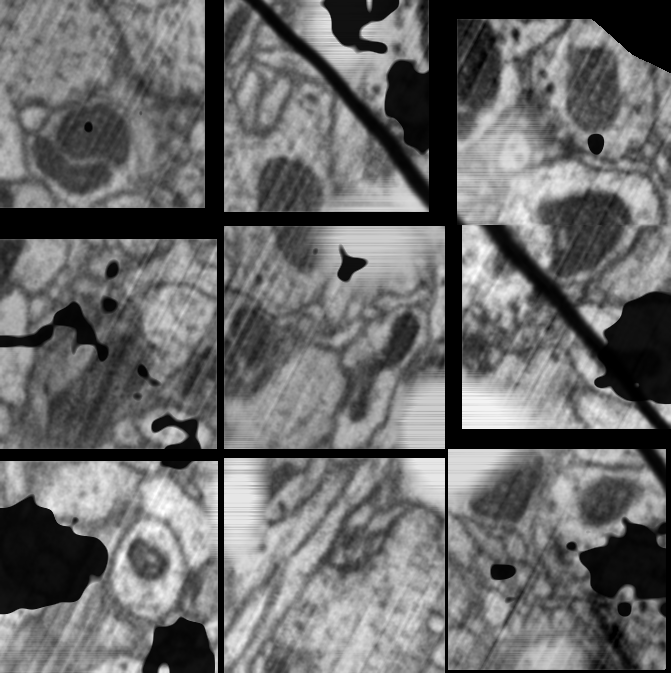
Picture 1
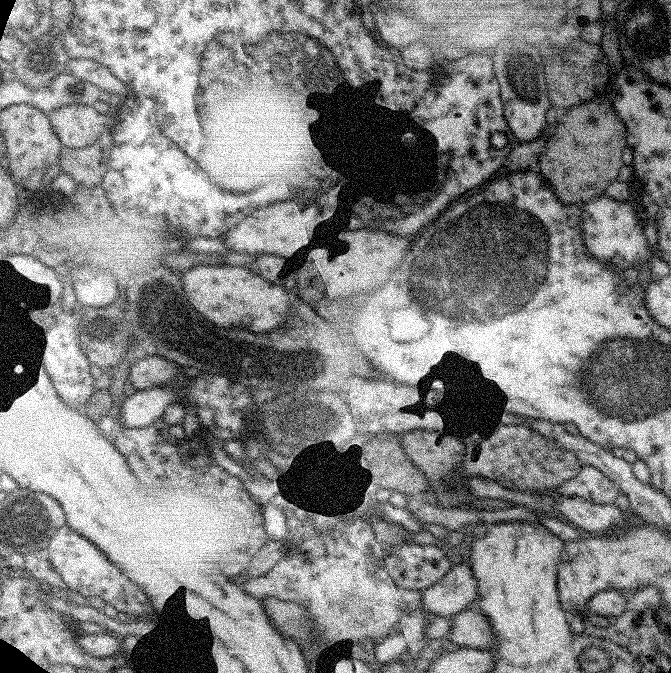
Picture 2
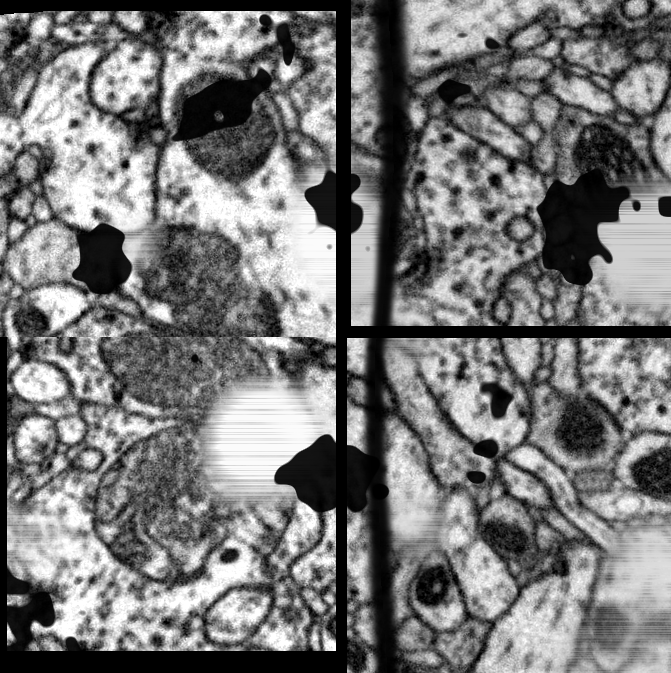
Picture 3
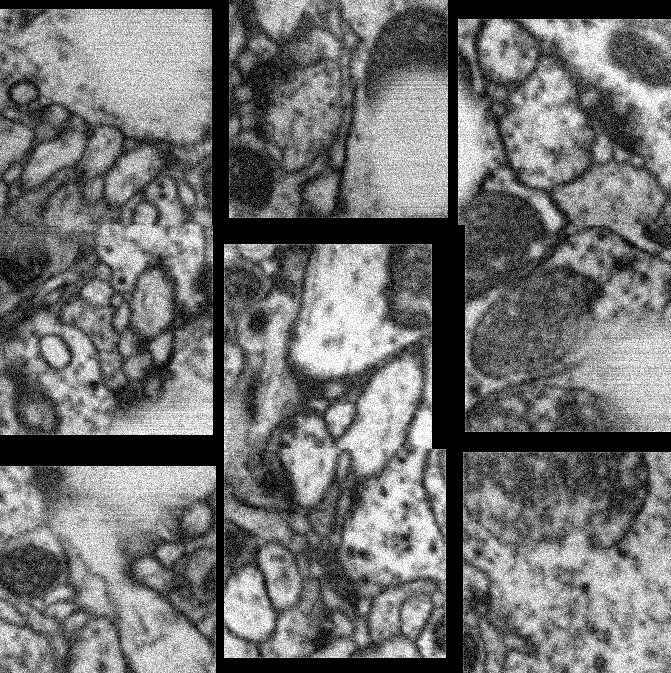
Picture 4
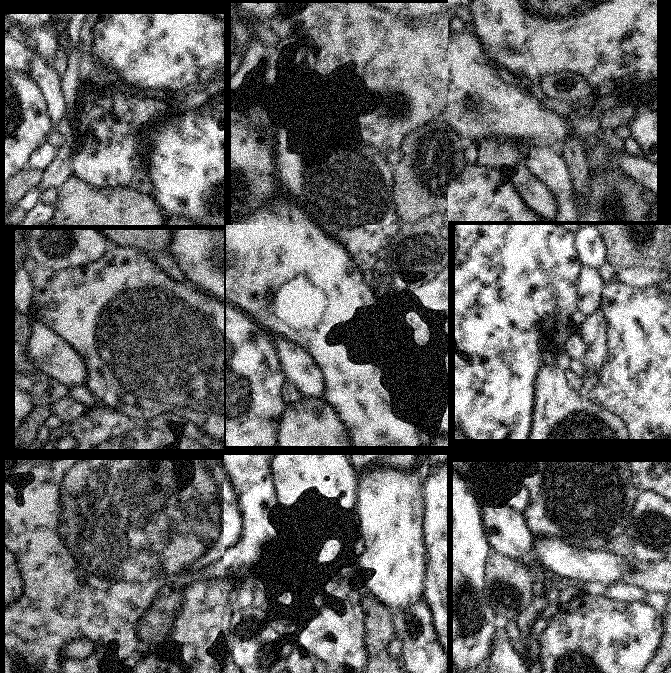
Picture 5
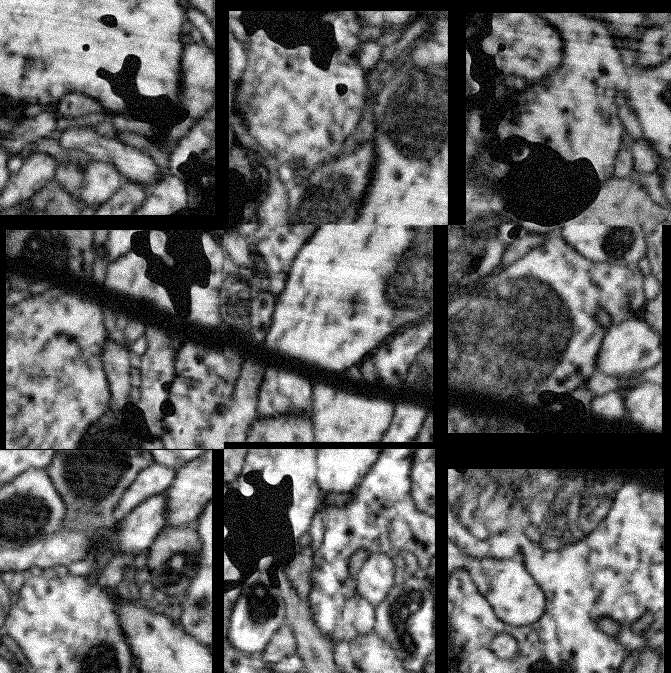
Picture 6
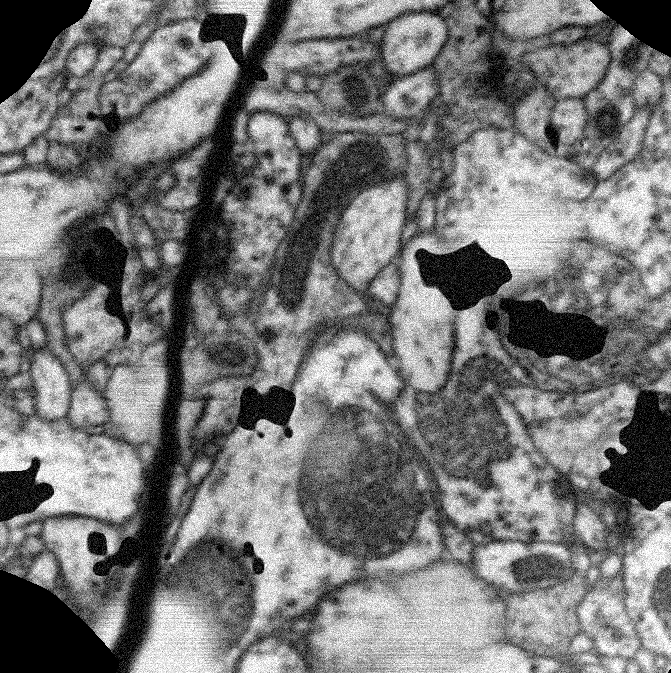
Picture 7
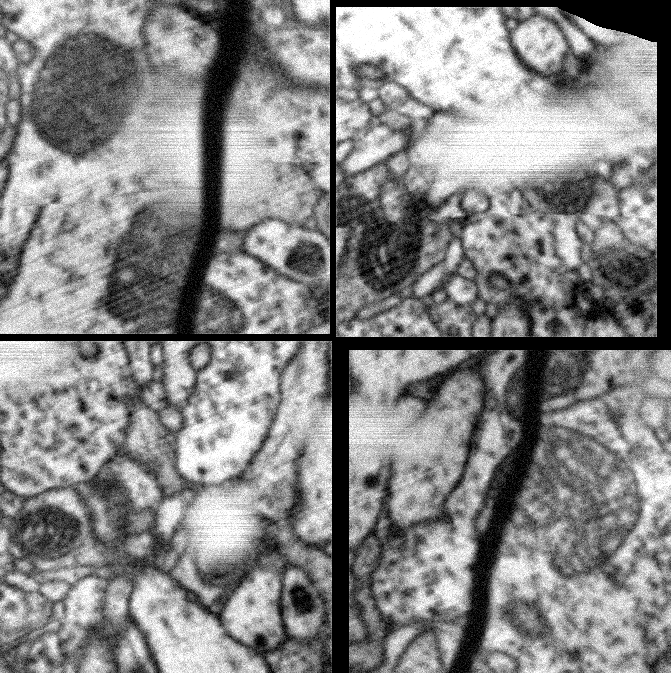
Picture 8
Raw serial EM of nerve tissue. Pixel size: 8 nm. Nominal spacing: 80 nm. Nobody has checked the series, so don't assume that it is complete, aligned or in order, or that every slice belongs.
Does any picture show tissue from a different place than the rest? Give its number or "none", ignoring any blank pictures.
1

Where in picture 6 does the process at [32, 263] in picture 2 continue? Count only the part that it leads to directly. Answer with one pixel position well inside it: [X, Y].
[207, 610]

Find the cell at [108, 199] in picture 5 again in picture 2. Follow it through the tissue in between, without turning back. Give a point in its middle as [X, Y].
[581, 157]

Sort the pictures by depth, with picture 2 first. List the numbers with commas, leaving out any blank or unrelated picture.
2, 7, 4, 8, 3, 6, 5

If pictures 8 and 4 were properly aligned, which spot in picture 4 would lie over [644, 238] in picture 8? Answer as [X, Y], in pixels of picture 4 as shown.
[256, 252]

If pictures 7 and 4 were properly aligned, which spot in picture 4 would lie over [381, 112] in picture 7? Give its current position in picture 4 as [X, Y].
[264, 533]

